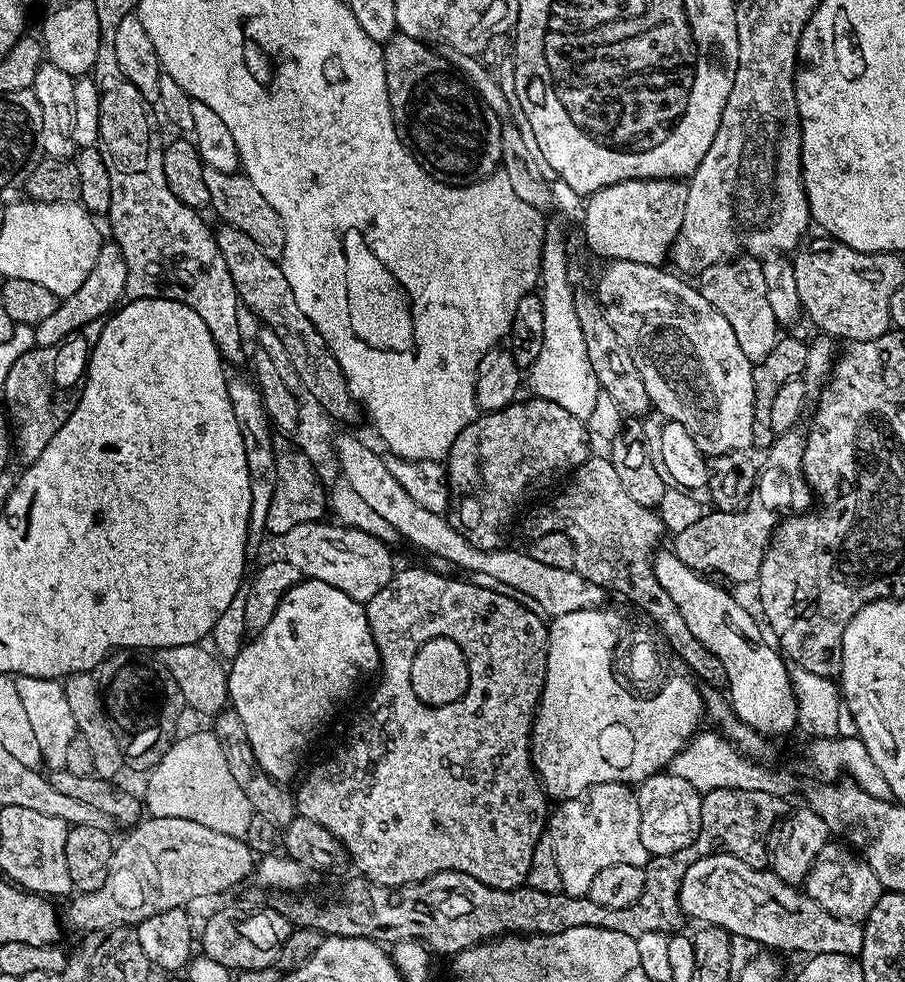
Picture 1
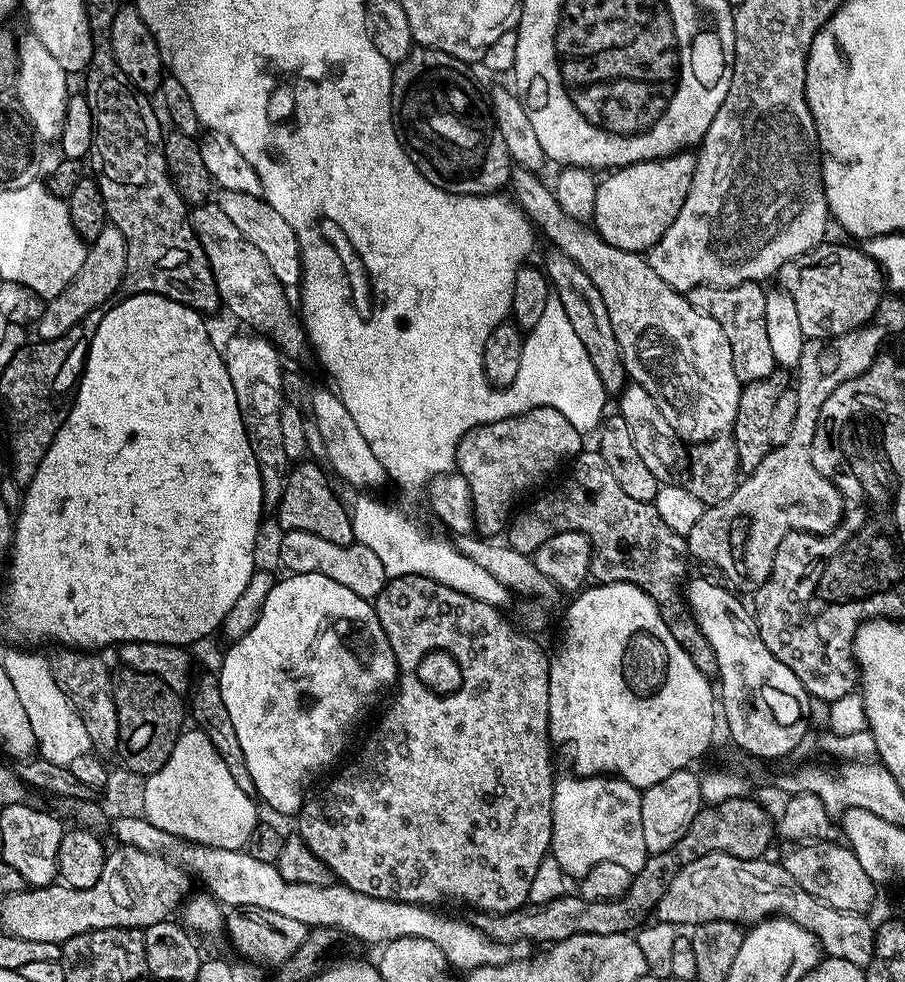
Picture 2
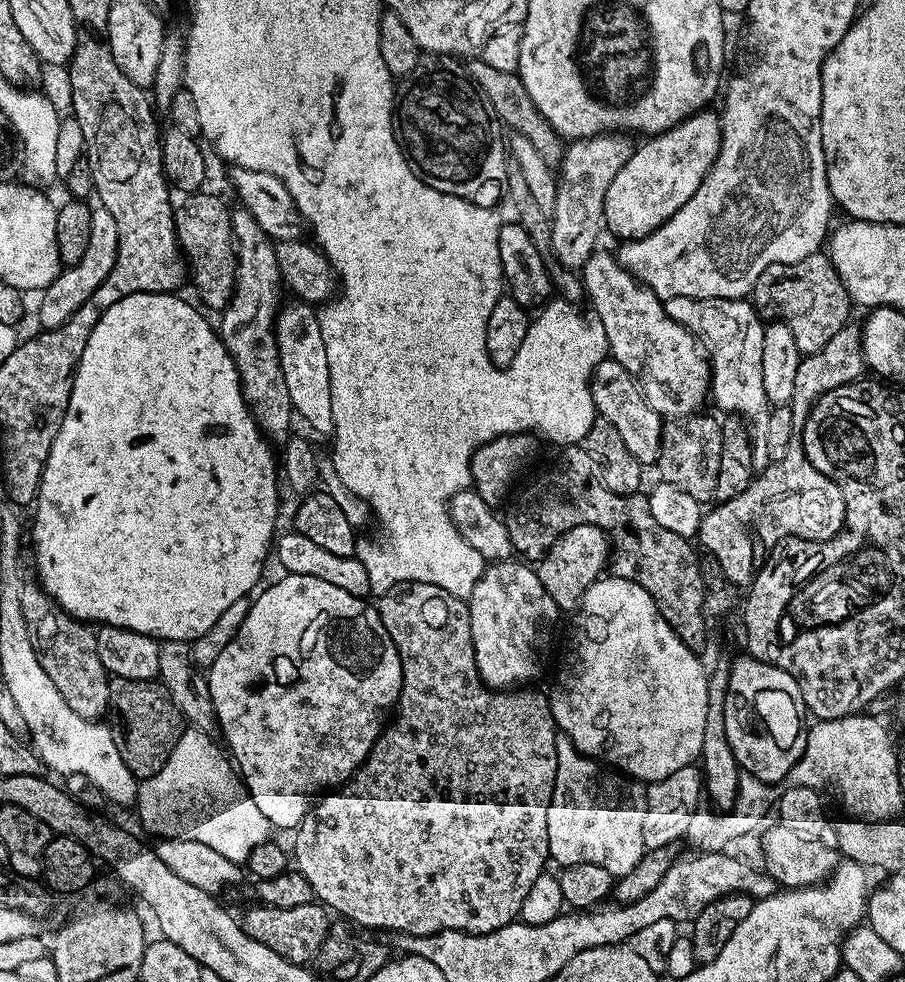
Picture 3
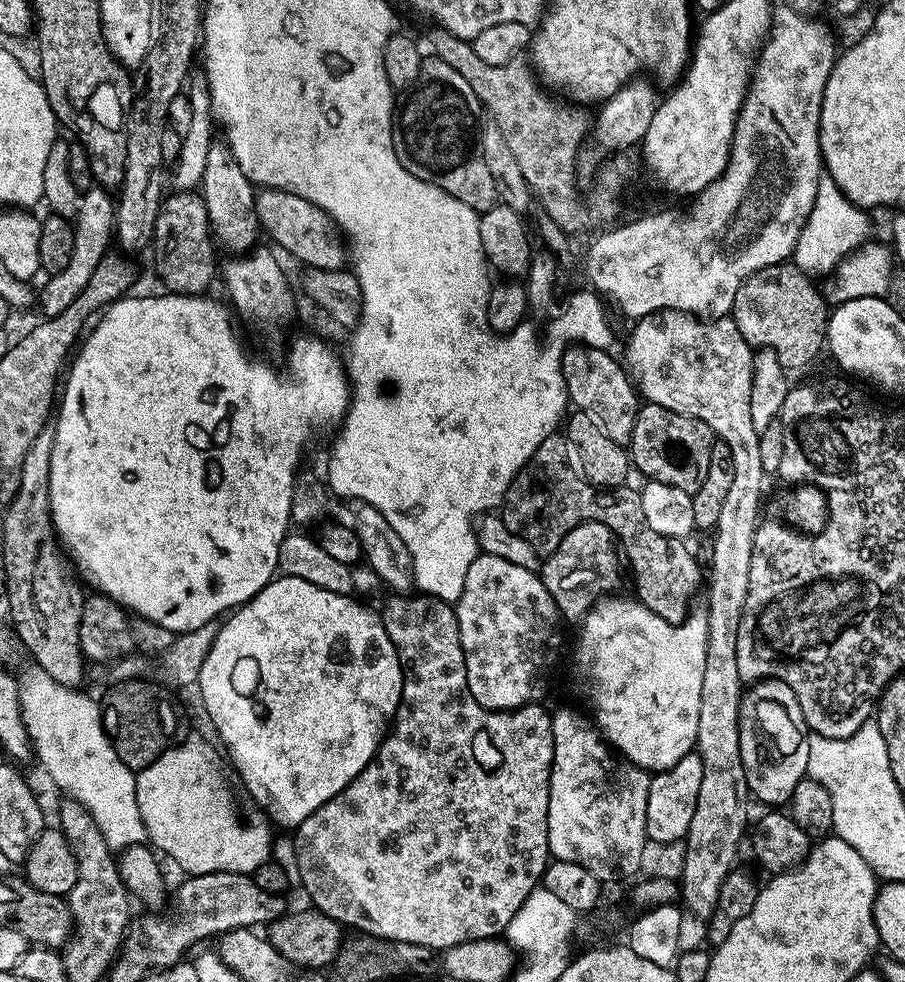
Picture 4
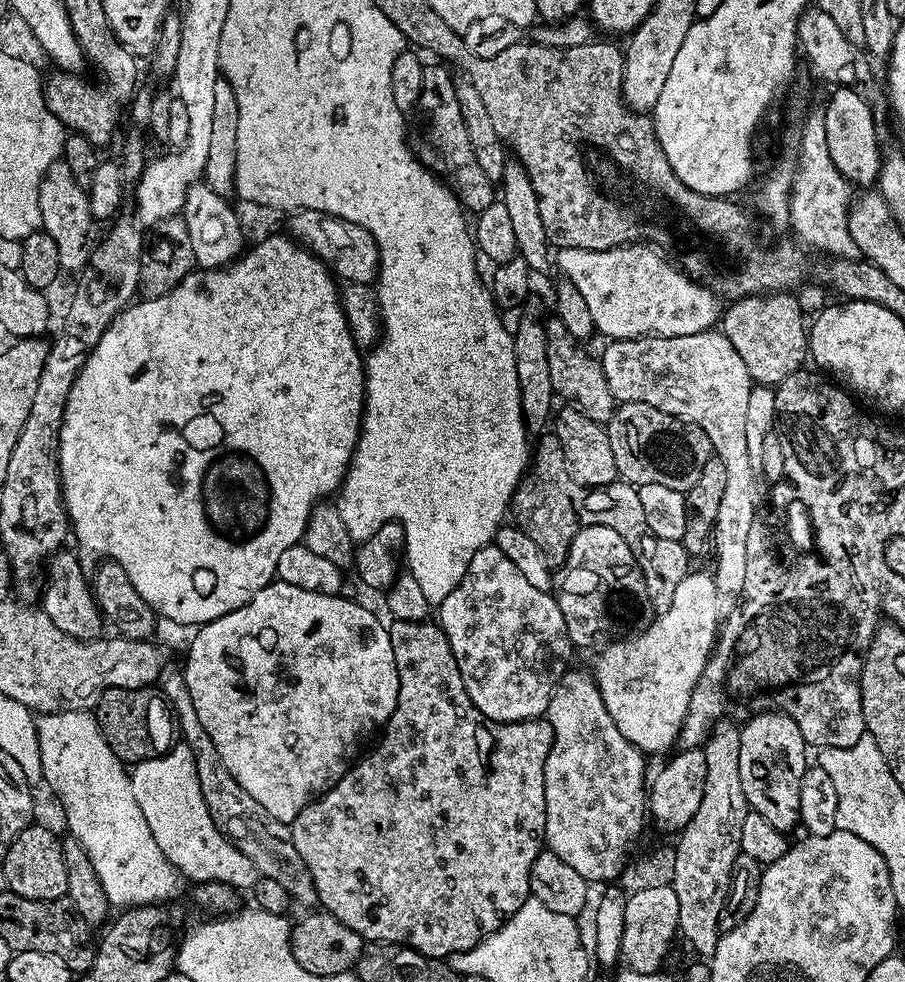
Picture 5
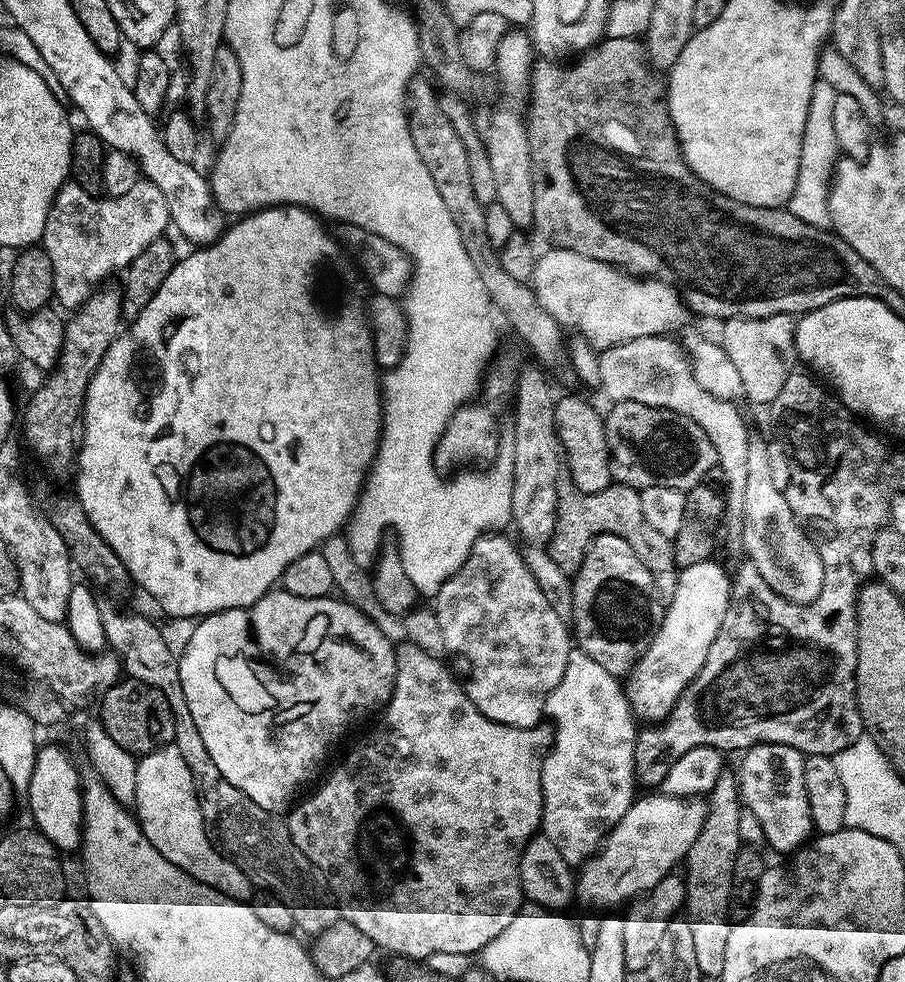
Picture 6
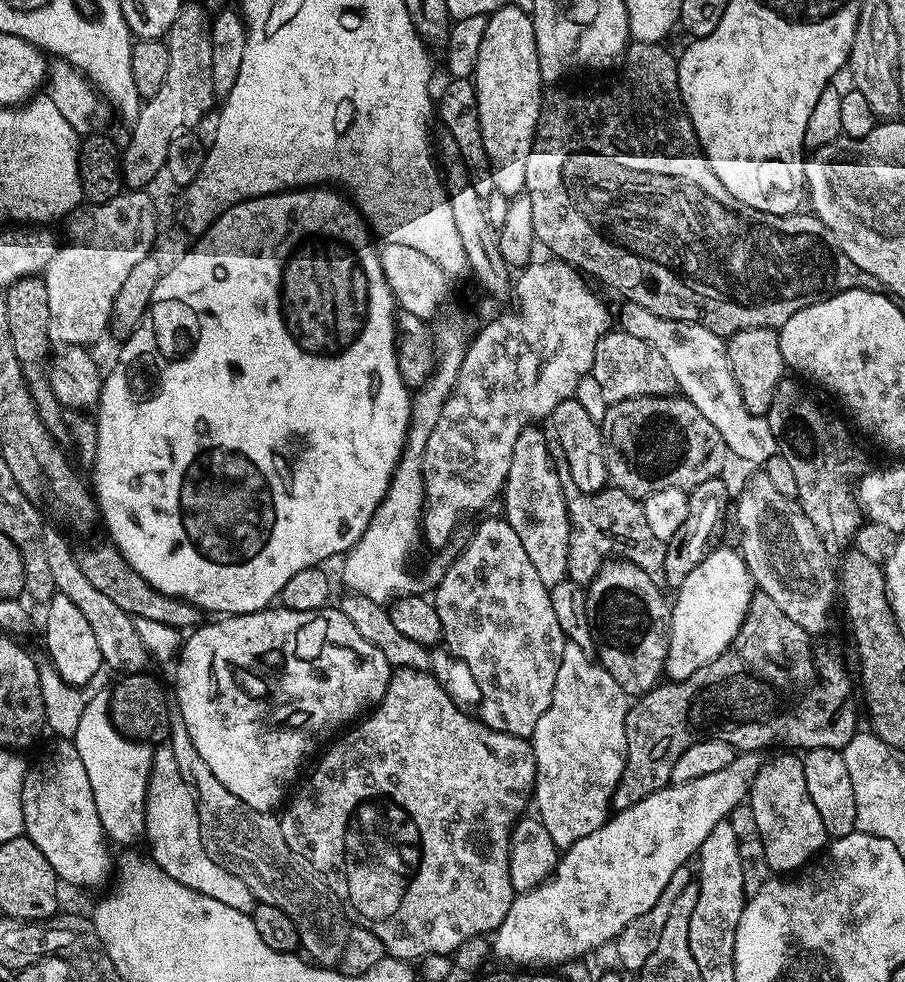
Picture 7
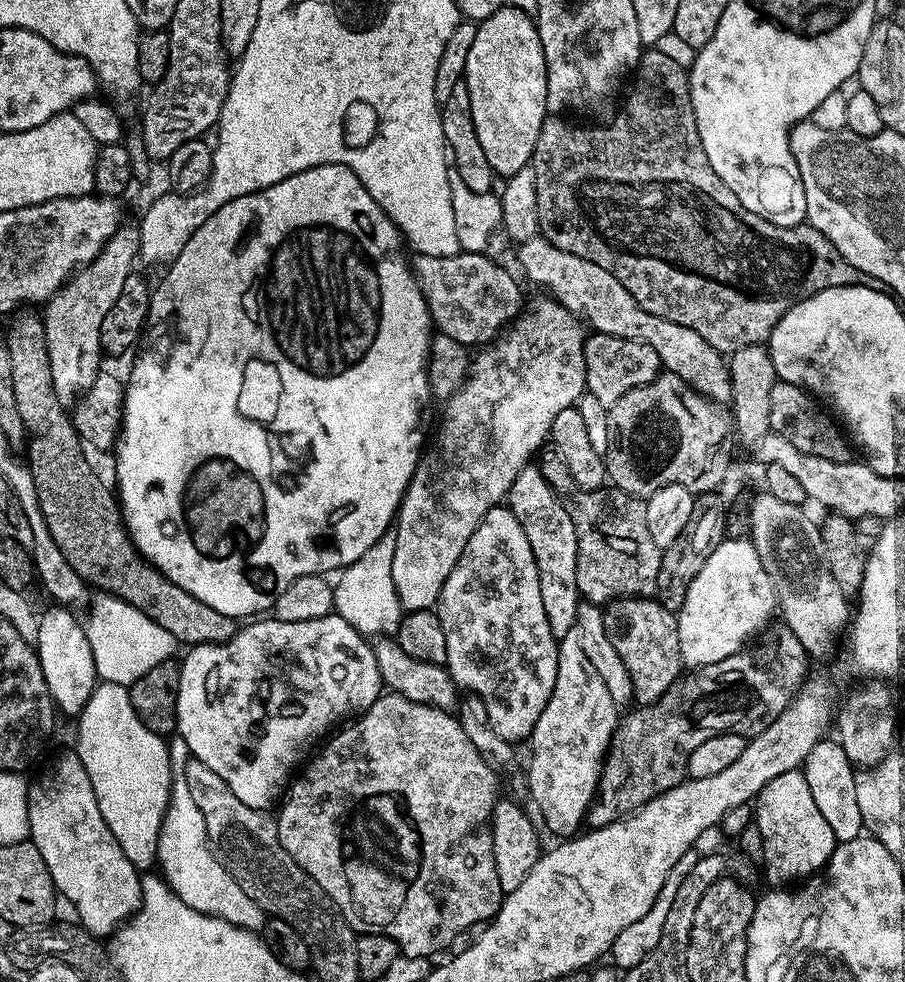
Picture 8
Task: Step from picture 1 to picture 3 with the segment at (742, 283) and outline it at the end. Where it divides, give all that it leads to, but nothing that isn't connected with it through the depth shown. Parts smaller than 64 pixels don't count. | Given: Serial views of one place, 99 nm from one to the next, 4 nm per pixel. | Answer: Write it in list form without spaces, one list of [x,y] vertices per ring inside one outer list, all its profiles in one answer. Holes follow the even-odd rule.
[[[675,296],[663,301],[663,306],[670,319],[702,341],[710,357],[711,403],[716,403],[724,414],[735,414],[749,421],[767,417],[770,405],[762,386],[762,338],[766,324],[751,299],[703,300]]]

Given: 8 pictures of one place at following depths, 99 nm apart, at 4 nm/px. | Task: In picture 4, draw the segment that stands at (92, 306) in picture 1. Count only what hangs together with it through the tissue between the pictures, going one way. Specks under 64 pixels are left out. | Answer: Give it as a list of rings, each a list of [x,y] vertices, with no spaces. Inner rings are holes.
[[[93,186],[86,190],[79,197],[76,205],[76,215],[74,217],[74,254],[70,254],[70,262],[66,262],[66,270],[53,272],[47,277],[44,289],[38,292],[38,304],[44,311],[45,317],[57,316],[66,310],[86,290],[90,282],[90,274],[98,270],[98,262],[102,262],[104,257],[109,255],[114,244],[114,233],[116,231],[116,200],[113,193],[107,188]]]

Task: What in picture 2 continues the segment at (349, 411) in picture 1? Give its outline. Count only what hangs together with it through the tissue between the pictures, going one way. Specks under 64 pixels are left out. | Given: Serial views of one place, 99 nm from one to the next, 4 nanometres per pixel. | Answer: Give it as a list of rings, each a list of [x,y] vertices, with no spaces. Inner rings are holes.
[[[207,202],[197,204],[191,209],[190,223],[202,250],[206,250],[206,258],[210,262],[210,270],[214,274],[216,292],[220,295],[221,305],[229,308],[240,320],[253,324],[253,329],[267,335],[268,339],[280,349],[285,357],[296,360],[310,345],[297,309],[287,300],[286,290],[274,278],[274,270],[270,270],[270,262],[230,222],[229,216],[221,210],[219,203]]]

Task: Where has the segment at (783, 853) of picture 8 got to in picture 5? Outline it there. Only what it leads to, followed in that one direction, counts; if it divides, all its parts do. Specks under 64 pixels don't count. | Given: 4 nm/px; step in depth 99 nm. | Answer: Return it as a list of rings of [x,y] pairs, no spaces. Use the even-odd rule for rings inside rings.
[[[765,710],[759,714],[751,717],[753,720],[746,723],[741,727],[740,730],[740,749],[738,750],[738,774],[742,774],[742,794],[746,794],[746,802],[748,803],[749,809],[758,814],[762,814],[762,818],[766,818],[766,822],[770,822],[770,826],[777,828],[779,832],[785,834],[791,833],[792,827],[797,827],[800,824],[800,795],[802,794],[802,774],[810,766],[810,755],[809,749],[804,743],[802,738],[802,730],[798,730],[798,726],[790,719],[789,716],[781,714],[776,710]]]

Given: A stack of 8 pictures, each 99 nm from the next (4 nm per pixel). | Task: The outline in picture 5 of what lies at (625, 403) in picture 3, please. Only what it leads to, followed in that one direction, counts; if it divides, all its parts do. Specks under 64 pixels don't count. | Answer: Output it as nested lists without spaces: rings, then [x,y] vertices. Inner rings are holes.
[[[557,318],[547,321],[548,345],[546,358],[550,365],[550,382],[552,391],[557,397],[564,399],[565,405],[574,407],[586,414],[586,418],[594,418],[594,422],[607,425],[608,421],[616,415],[618,401],[616,395],[610,390],[610,382],[606,382],[604,367],[599,359],[587,352],[581,341],[571,336],[563,322]]]

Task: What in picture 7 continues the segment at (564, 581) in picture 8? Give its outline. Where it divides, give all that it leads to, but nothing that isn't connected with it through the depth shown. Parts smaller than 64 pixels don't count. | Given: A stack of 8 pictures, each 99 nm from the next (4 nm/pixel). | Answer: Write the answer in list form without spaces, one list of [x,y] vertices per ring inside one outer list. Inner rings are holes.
[[[529,426],[518,434],[514,442],[514,454],[510,454],[510,474],[506,474],[502,501],[504,500],[503,519],[514,526],[523,548],[526,550],[538,578],[552,589],[568,574],[568,506],[562,494],[561,475],[553,462],[548,440],[540,426]]]

